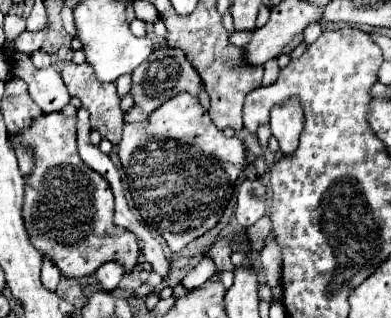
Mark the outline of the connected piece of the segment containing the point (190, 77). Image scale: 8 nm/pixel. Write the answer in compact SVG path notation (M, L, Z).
M158 47L154 49L152 57L142 63L134 73L132 73L132 95L134 101L142 107L142 111L148 115L150 111L154 111L156 107L160 107L162 103L166 103L168 99L176 97L178 93L190 93L190 95L198 95L198 73L192 69L190 61L186 59L186 55L182 55L182 51L172 49L172 47Z

